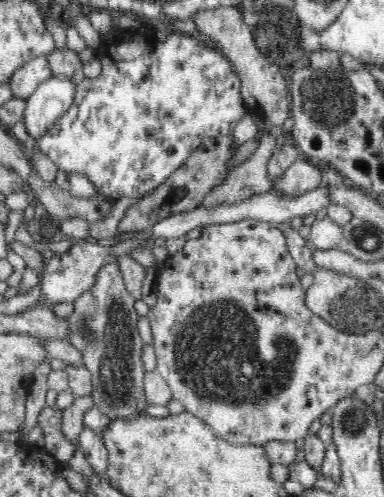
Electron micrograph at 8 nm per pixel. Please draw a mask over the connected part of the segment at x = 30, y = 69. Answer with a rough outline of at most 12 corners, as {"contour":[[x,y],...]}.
{"contour":[[47,56],[25,63],[7,81],[27,99],[52,77]]}

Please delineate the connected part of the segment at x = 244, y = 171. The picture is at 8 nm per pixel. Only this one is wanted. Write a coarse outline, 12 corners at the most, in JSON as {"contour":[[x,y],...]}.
{"contour":[[272,135],[240,162],[202,206],[237,203],[272,188],[266,164],[280,144]]}

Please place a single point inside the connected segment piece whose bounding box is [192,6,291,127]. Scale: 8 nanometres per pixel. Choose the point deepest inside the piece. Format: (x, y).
(263, 88)

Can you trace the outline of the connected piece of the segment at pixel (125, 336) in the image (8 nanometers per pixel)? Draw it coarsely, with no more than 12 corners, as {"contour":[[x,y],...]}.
{"contour":[[114,260],[73,301],[65,338],[110,418],[145,418],[144,343]]}

